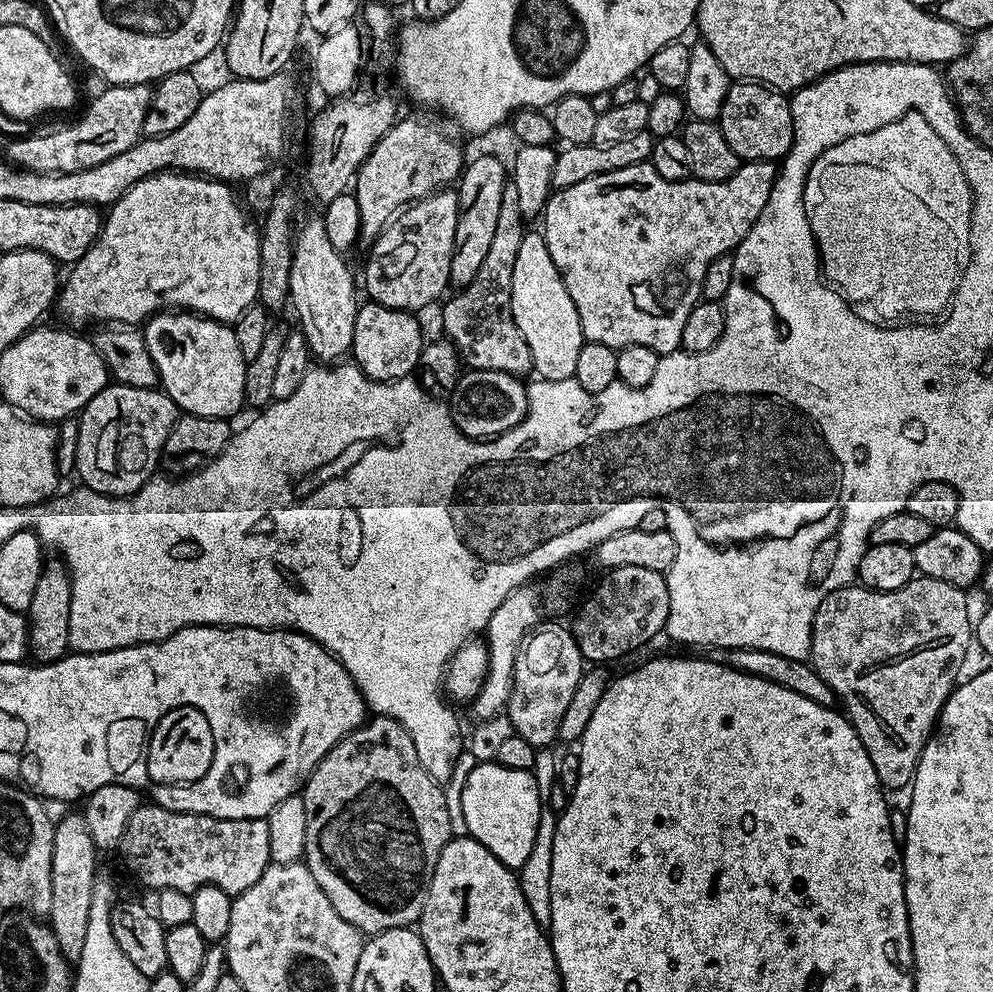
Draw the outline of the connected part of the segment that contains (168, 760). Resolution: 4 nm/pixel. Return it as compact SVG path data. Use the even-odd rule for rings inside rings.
M178 706L167 712L154 726L152 735L148 737L148 778L153 785L157 784L189 784L206 774L214 762L214 730L210 722L206 722L206 714L194 706Z

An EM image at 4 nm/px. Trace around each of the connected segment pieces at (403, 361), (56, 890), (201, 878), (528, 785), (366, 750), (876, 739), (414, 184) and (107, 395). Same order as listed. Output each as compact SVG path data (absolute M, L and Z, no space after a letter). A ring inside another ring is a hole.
M364 302L356 309L351 359L372 380L403 380L416 372L418 358L426 343L417 317L397 308Z
M79 811L57 819L54 824L54 846L52 847L52 869L50 870L50 910L46 920L52 929L58 946L69 962L79 962L82 946L86 942L86 929L90 923L90 902L94 898L98 850L86 830L86 822Z
M151 802L141 803L138 810L134 810L134 818L130 818L130 822L126 826L126 834L122 838L118 849L119 855L124 855L124 864L151 890L159 890L169 888L170 890L182 890L183 892L197 892L202 886L213 884L222 890L233 894L239 894L250 890L250 886L254 886L254 882L258 882L258 878L262 878L262 874L268 869L270 863L270 830L268 829L267 819L263 820L223 820L222 818L214 818L213 816L203 816L202 814L190 814L189 812L175 812L174 810L166 810L162 806Z
M478 762L474 770L466 778L466 786L462 786L462 814L466 817L468 835L473 836L498 862L507 868L518 870L530 858L530 850L534 850L534 838L538 834L540 806L542 797L538 790L538 782L531 772L526 770L510 770L510 766L502 766L495 762Z
M373 715L365 719L360 727L354 729L346 738L339 740L328 751L326 758L322 758L322 762L318 762L318 766L304 784L302 795L306 806L306 846L302 860L308 865L310 874L314 874L314 882L318 882L326 898L330 898L330 906L334 906L334 910L338 910L338 914L342 914L342 918L346 918L346 922L350 922L350 926L357 928L361 934L375 934L395 928L412 928L422 914L428 887L434 878L434 866L438 866L438 854L442 854L448 841L453 839L453 834L450 814L446 810L444 788L437 784L434 778L430 778L426 770L422 770L422 762L418 762L418 750L414 750L414 742L407 730L389 716Z
M917 575L906 586L893 592L875 592L863 586L839 588L824 599L822 606L818 606L818 610L814 614L812 619L812 655L810 657L812 669L822 678L822 682L826 682L826 686L830 686L830 690L834 690L836 699L842 708L844 704L843 711L852 721L866 754L870 754L870 762L874 762L874 770L885 789L907 789L911 785L912 779L916 777L916 767L920 761L922 750L939 721L942 706L947 702L948 695L961 679L960 667L963 666L964 659L968 656L968 644L970 648L974 640L974 620L973 617L968 617L968 600L964 596L967 596L965 589L950 586L950 582L938 582L938 578Z
M416 116L397 119L356 173L354 195L362 218L359 243L371 245L382 229L391 224L392 217L409 204L447 189L451 185L448 183L459 177L465 163L463 150L438 125Z
M115 382L109 383L108 387L103 388L98 394L94 394L94 398L90 398L90 402L79 413L78 419L80 421L80 429L78 430L78 446L76 447L76 466L75 475L80 475L80 480L85 489L90 492L99 492L101 496L111 496L113 498L127 498L134 492L138 492L143 484L147 484L149 480L153 479L154 473L157 471L160 462L160 452L164 448L166 438L170 434L170 430L174 426L178 409L176 404L168 396L167 392L157 390L156 388L135 388L129 384L117 384Z

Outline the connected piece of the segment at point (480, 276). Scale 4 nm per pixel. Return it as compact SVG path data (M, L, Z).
M511 182L502 190L502 207L498 213L498 223L494 229L494 238L492 239L490 250L486 253L486 258L482 261L482 266L478 266L478 274L474 274L474 282L470 282L464 288L459 289L453 300L445 299L443 301L444 309L440 312L440 324L444 327L443 335L452 345L456 347L456 353L460 355L463 367L474 372L505 372L511 376L527 377L527 372L533 371L532 359L530 358L530 346L526 346L526 338L522 338L522 330L518 330L518 326L514 322L514 314L512 313L512 287L514 286L514 262L518 259L518 250L522 247L522 238L526 231L526 217L522 214L522 210L518 206L518 193L514 191L514 186Z

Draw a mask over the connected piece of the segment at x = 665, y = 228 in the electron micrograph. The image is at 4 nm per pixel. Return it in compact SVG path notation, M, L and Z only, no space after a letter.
M750 160L741 163L729 180L722 182L710 182L689 178L670 182L654 170L651 162L626 166L622 170L614 170L606 174L598 174L594 178L586 178L586 182L578 182L575 186L557 188L549 196L542 221L542 235L546 246L550 250L550 258L554 258L554 266L558 266L558 274L566 286L566 294L574 302L574 310L578 310L578 322L582 322L582 334L587 342L598 342L602 346L610 346L614 349L622 349L626 346L650 346L650 350L661 354L671 354L680 348L682 342L682 330L686 327L686 318L690 318L690 310L700 303L704 290L704 279L710 264L720 256L729 255L750 234L750 226L758 222L762 210L766 210L766 202L770 202L770 194L774 190L774 182L778 175L778 168L770 160Z

